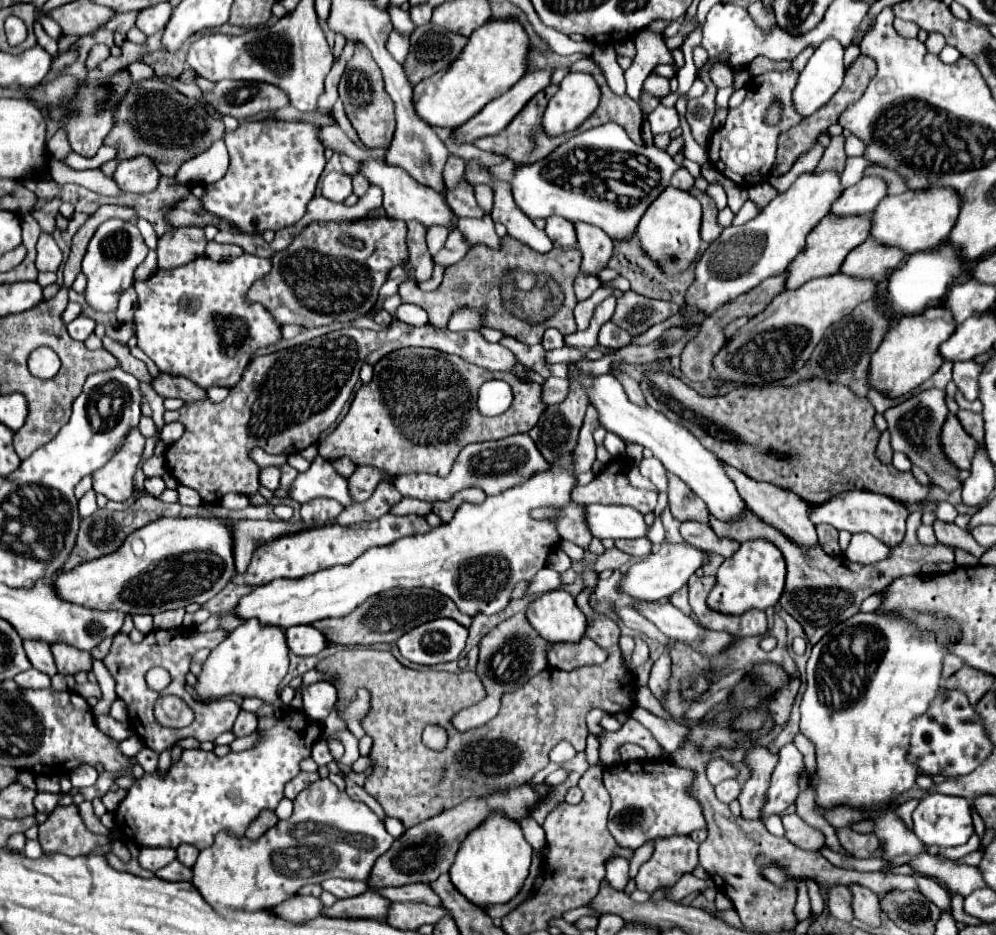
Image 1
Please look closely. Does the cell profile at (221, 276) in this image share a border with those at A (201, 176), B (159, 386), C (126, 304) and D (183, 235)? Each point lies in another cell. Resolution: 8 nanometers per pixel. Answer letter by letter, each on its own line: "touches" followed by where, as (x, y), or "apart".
A: apart
B: touches (185, 378)
C: touches (136, 300)
D: touches (182, 264)

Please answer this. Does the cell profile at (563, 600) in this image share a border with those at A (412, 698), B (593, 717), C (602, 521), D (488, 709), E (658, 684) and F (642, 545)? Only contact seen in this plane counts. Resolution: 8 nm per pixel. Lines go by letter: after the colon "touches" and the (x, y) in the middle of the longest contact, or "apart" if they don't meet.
A: touches (583, 614)
B: apart
C: apart
D: touches (536, 630)
E: apart
F: apart

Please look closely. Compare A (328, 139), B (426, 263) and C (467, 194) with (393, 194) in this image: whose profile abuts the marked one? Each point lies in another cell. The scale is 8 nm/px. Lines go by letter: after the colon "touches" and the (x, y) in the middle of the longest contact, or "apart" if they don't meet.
A: touches (372, 158)
B: touches (418, 223)
C: touches (449, 206)

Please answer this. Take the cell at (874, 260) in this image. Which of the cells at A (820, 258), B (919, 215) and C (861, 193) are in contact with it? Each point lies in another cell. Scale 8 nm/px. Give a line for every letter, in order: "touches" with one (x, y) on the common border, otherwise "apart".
A: touches (851, 250)
B: touches (889, 244)
C: apart

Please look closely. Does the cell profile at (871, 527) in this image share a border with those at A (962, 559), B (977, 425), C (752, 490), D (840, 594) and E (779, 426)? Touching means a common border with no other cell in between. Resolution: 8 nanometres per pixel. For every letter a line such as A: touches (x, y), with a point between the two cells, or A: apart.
A: apart
B: apart
C: touches (810, 518)
D: touches (905, 532)
E: touches (861, 490)

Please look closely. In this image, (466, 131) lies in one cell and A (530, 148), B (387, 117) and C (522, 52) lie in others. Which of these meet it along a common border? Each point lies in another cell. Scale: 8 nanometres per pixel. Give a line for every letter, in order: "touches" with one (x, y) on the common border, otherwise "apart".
A: touches (512, 118)
B: apart
C: touches (491, 100)

